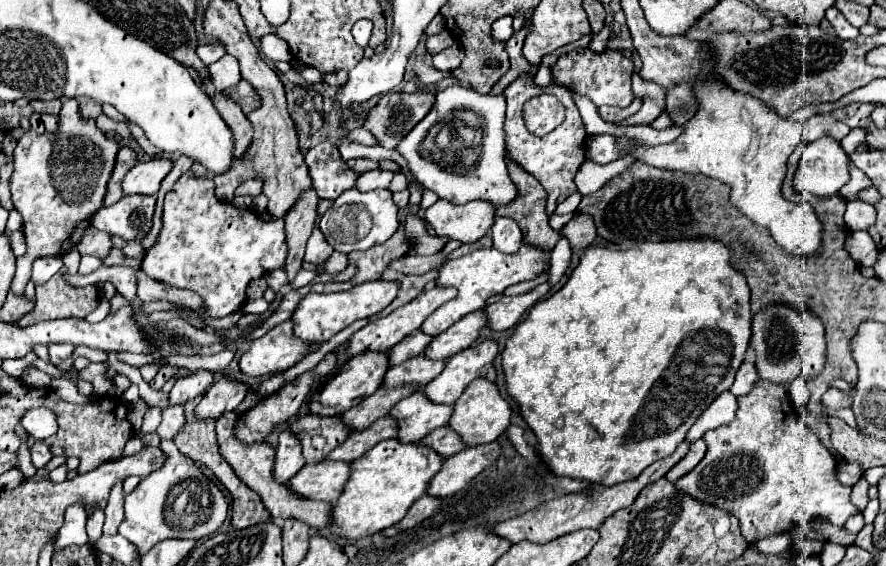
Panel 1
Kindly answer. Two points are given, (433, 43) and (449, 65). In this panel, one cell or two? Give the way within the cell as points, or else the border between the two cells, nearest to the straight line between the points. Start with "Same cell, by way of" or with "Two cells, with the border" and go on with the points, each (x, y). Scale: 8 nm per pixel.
Two cells, with the border (433, 55), (438, 54), (439, 52), (446, 50), (447, 48), (450, 48), (456, 41)

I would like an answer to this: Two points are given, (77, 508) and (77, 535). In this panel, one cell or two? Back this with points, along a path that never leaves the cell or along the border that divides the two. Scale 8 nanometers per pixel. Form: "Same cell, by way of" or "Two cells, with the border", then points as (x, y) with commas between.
Same cell, by way of (80, 522)

